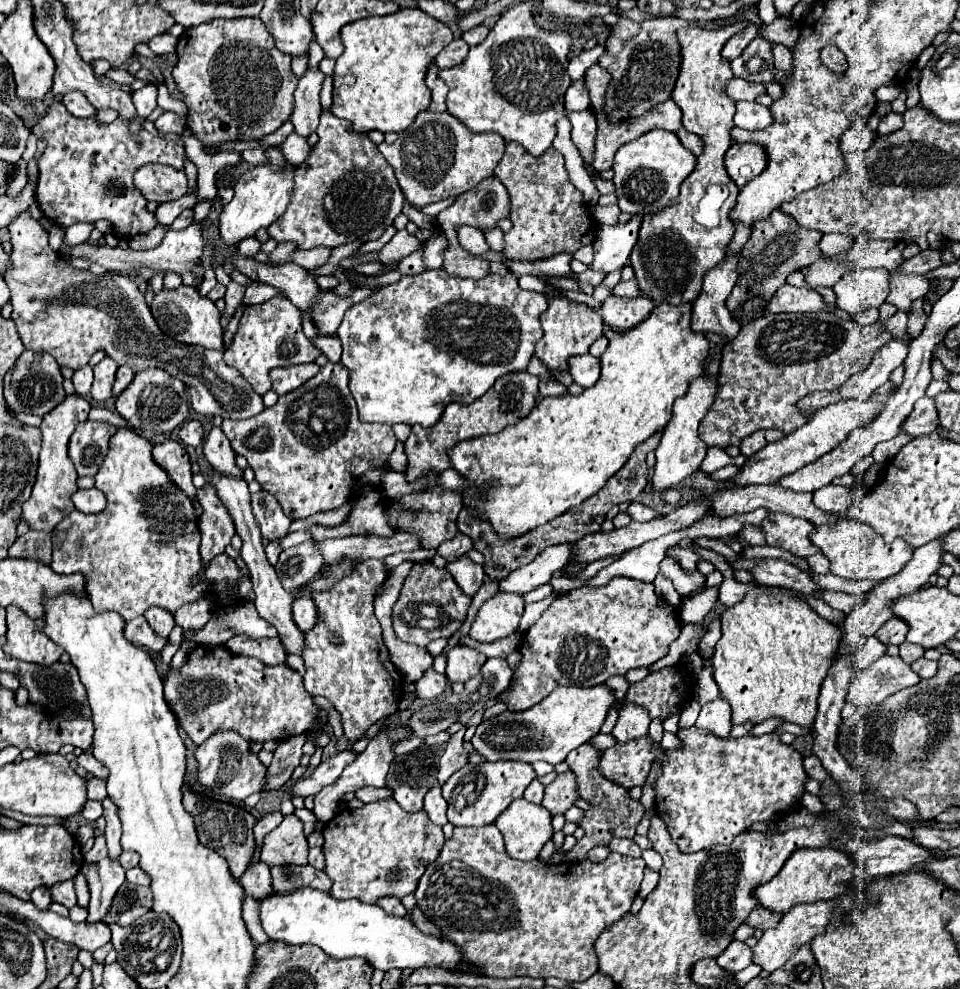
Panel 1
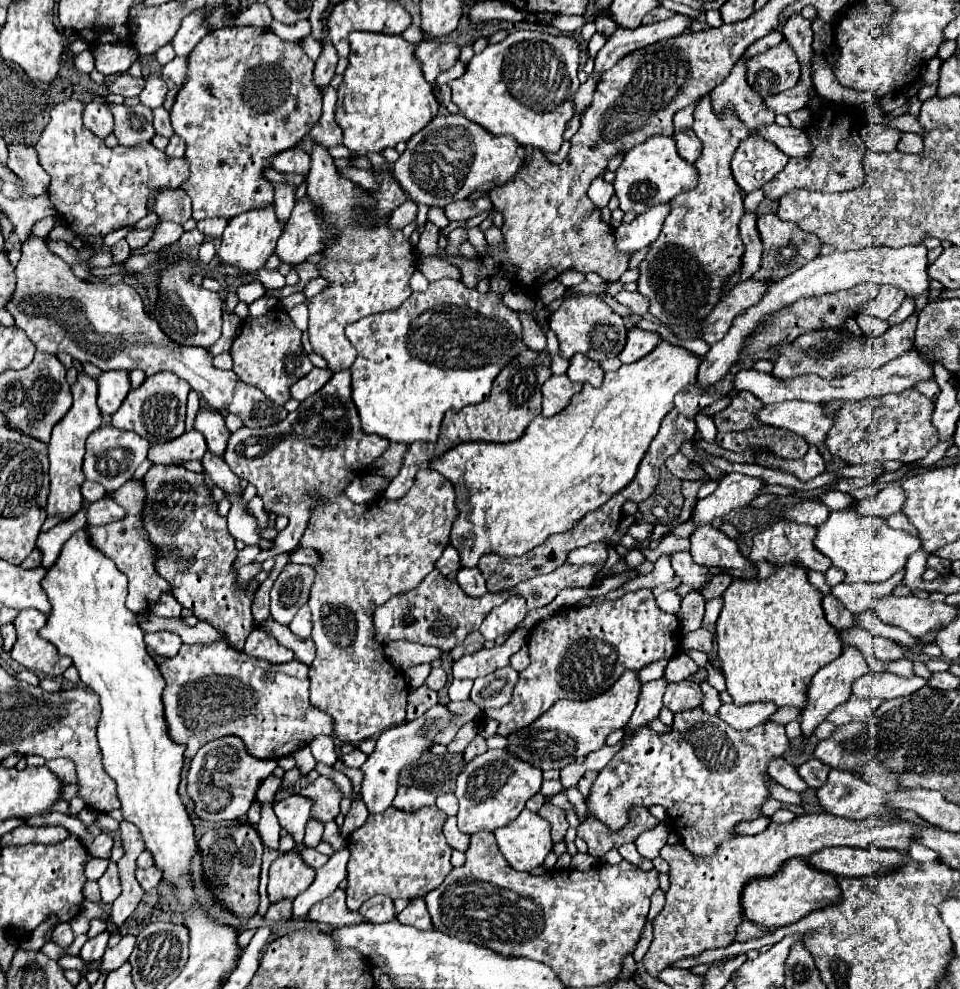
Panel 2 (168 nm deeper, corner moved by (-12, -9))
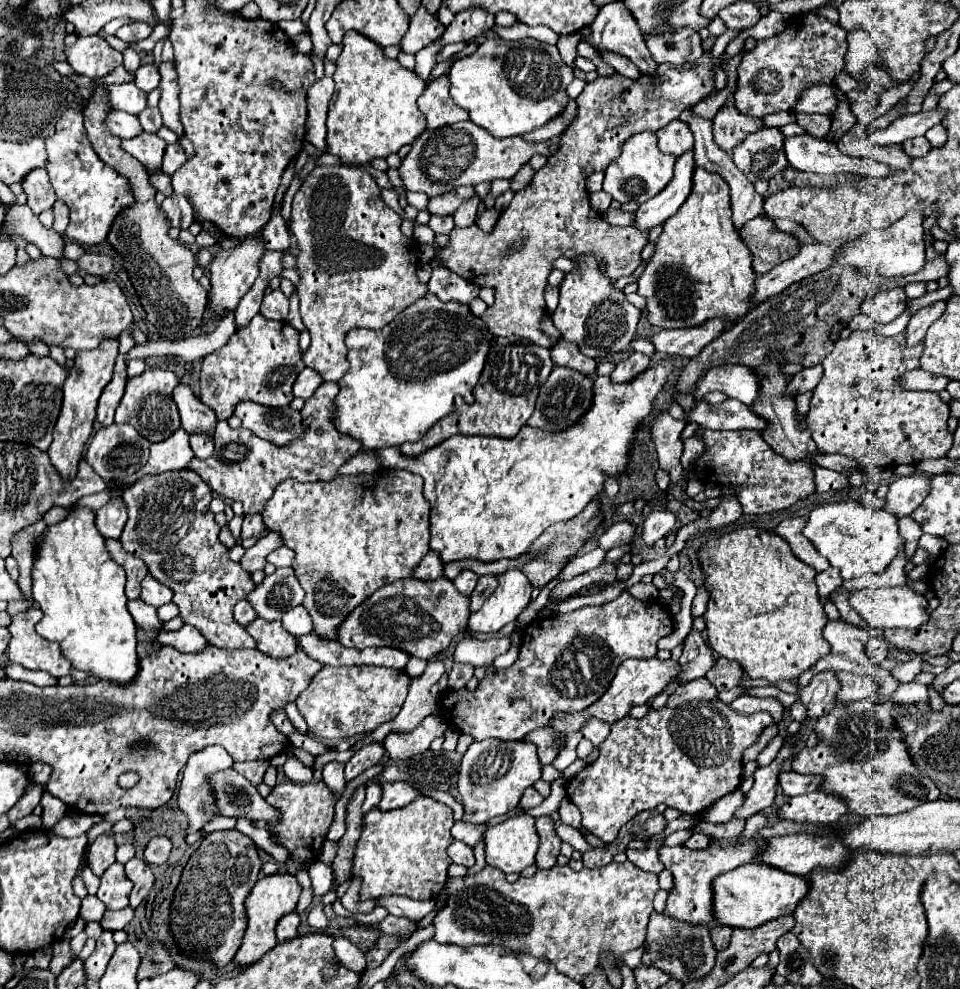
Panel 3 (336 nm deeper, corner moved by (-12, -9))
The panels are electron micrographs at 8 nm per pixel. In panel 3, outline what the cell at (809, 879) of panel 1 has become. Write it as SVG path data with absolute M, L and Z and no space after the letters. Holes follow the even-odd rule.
M747 863L733 871L727 871L713 879L713 917L719 925L731 927L757 927L773 917L791 915L795 905L809 891L809 883L803 877L793 877L791 873L781 873L765 865Z

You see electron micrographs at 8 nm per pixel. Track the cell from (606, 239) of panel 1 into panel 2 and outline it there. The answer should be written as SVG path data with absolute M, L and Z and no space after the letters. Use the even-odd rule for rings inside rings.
M657 205L657 209L649 209L649 213L637 215L631 223L621 223L615 229L617 251L623 255L633 255L649 247L661 233L667 215L669 215L669 205L661 205L661 207Z

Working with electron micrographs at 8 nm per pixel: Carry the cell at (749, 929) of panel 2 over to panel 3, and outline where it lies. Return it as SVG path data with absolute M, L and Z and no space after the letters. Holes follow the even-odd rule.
M727 925L711 927L711 941L713 941L717 951L721 951L721 949L725 949L725 945L729 945L731 931L733 931L733 927L727 927Z

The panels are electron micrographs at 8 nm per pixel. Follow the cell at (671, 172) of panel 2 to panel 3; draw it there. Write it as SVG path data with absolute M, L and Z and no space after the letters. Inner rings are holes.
M639 133L629 137L623 147L619 157L615 157L607 169L605 169L605 181L603 181L603 191L609 193L615 201L619 203L629 203L637 201L639 205L645 203L647 199L655 197L673 177L673 165L675 157L665 155L657 149L657 137L655 133Z

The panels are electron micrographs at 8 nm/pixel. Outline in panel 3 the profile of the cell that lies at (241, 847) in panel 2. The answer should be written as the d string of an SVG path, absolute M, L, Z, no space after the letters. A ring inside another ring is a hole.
M215 831L203 837L201 845L197 847L197 851L193 851L187 865L183 867L179 885L171 901L171 935L185 955L189 955L187 951L193 951L193 959L207 959L217 969L223 969L233 959L245 933L243 901L249 895L249 889L253 889L253 885L257 883L259 869L261 861L257 857L255 843L239 831Z

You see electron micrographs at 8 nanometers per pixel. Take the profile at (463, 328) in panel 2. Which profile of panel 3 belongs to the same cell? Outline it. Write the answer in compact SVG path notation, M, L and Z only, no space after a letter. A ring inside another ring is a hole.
M431 293L415 301L405 313L399 313L393 323L379 331L353 329L345 339L349 347L349 369L341 381L337 381L339 393L333 399L335 429L361 441L363 449L397 447L405 441L417 441L417 437L423 437L439 419L455 411L457 395L461 395L465 403L473 403L473 385L485 365L491 339L493 335L481 325L479 317L471 315L467 305L455 301L443 303Z

